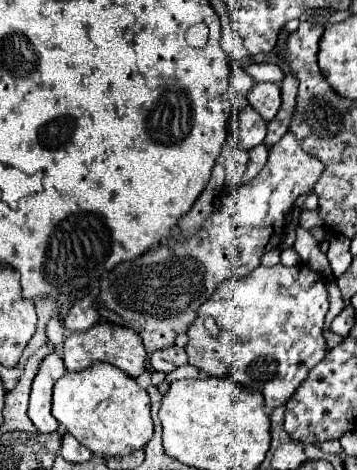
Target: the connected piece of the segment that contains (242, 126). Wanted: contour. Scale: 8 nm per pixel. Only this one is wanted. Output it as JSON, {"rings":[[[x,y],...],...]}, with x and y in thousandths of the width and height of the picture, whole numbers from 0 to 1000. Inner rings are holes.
{"rings":[[[681,228],[669,236],[669,313],[697,321],[742,296],[748,257],[703,228]]]}

